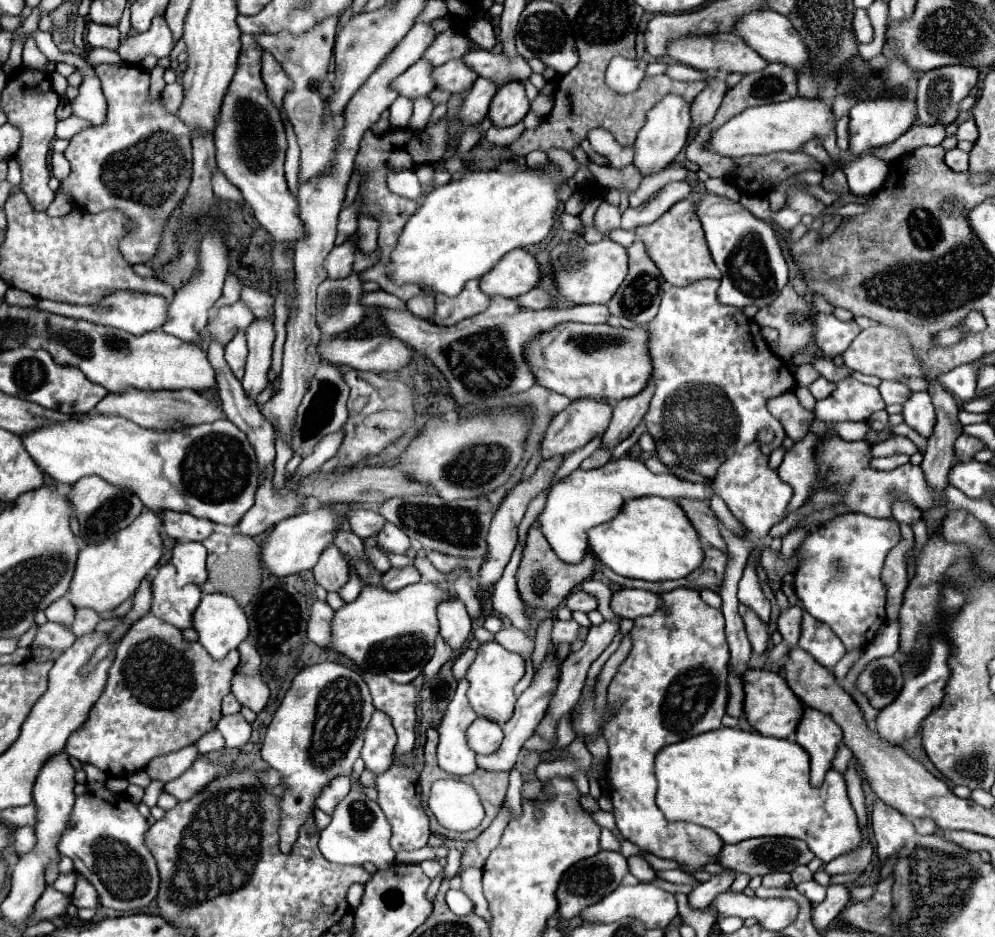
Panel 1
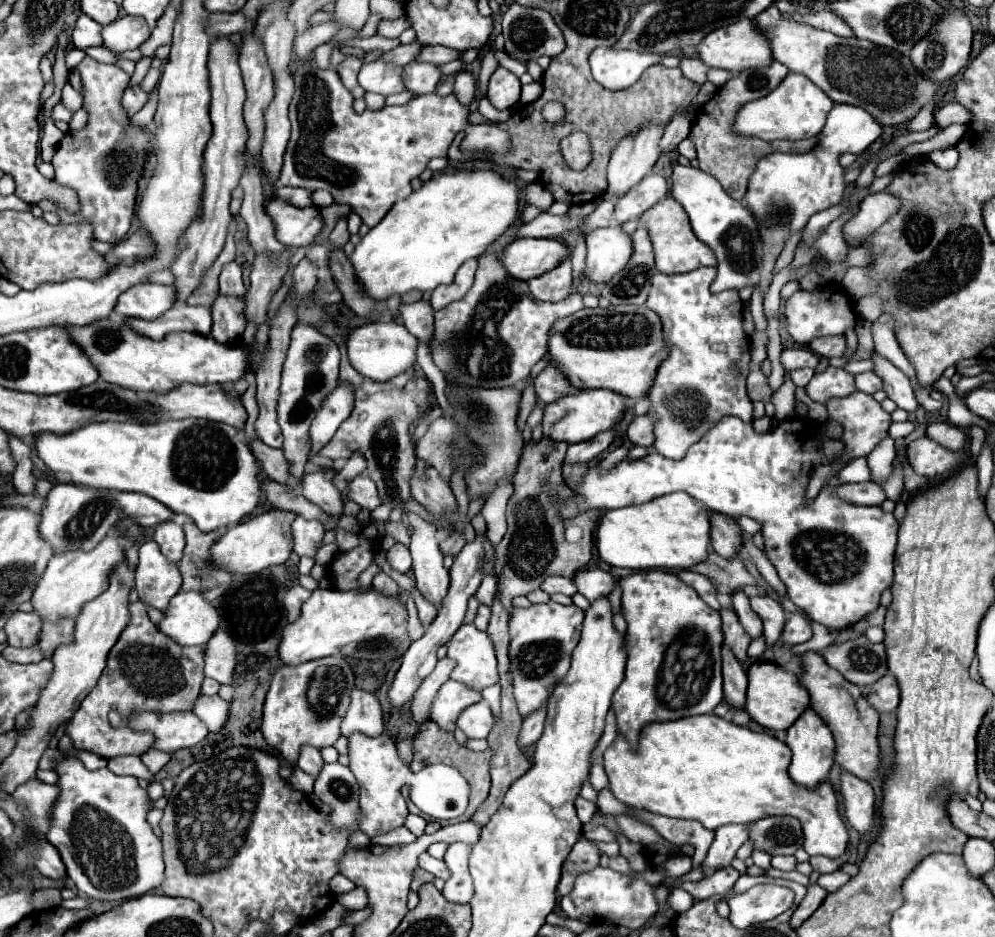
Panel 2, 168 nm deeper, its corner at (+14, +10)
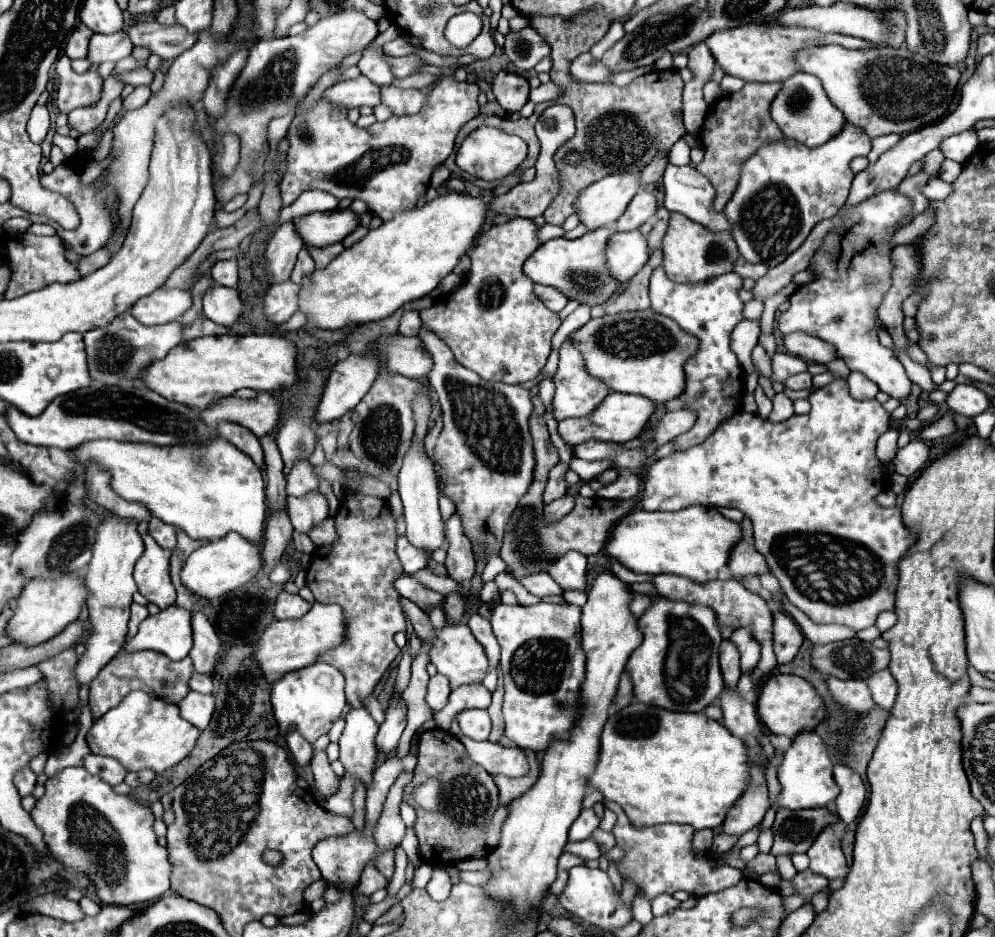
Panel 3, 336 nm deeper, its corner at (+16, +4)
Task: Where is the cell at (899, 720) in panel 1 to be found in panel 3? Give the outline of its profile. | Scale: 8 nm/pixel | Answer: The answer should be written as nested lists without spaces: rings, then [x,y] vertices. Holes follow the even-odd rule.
[[[882,670],[882,672],[872,674],[868,678],[868,686],[870,686],[874,702],[880,708],[890,710],[894,706],[894,700],[896,700],[896,680],[890,674],[890,670]]]

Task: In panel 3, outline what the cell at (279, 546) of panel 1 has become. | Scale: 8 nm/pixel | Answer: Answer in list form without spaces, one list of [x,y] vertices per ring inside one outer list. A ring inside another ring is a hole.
[[[234,532],[224,536],[224,540],[214,540],[208,542],[204,546],[200,546],[198,550],[194,550],[182,564],[182,584],[196,596],[206,598],[206,600],[214,600],[220,598],[240,586],[244,586],[246,582],[250,582],[262,568],[262,558],[260,558],[260,550],[256,544],[248,544],[248,540],[244,540],[242,536],[236,536]]]

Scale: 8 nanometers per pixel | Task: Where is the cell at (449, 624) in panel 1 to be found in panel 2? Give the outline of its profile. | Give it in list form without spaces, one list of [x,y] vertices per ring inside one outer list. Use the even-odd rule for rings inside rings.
[[[408,518],[408,520],[414,528],[410,554],[414,560],[412,570],[416,576],[416,588],[428,602],[440,608],[450,588],[450,576],[448,570],[442,566],[442,552],[438,548],[440,534],[432,524],[424,522],[422,518]]]

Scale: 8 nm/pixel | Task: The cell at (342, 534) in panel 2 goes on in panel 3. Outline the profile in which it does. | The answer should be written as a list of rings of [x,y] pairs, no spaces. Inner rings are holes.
[[[326,518],[322,520],[318,526],[314,526],[310,530],[310,540],[320,546],[320,544],[332,544],[332,540],[336,540],[336,526],[334,526],[334,518]]]

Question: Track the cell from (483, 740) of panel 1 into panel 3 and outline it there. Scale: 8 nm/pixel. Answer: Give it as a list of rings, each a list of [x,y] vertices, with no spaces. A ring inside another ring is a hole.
[[[462,710],[458,716],[462,734],[472,740],[488,740],[490,734],[490,716],[486,710]]]

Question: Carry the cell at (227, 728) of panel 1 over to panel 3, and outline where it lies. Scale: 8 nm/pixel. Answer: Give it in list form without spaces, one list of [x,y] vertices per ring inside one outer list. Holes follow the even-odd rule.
[[[190,690],[188,696],[178,704],[178,708],[182,710],[180,712],[182,718],[192,722],[196,728],[204,730],[212,718],[212,712],[214,712],[214,696]]]

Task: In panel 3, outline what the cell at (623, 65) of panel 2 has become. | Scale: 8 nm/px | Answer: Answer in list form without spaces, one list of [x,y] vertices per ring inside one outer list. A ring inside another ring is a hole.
[[[586,52],[586,54],[576,56],[576,60],[572,60],[570,76],[572,76],[574,82],[602,82],[602,84],[608,84],[612,72],[608,72],[608,68],[604,68],[602,62],[594,60]]]

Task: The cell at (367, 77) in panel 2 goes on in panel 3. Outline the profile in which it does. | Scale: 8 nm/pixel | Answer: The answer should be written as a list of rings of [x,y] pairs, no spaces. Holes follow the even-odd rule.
[[[358,76],[354,80],[336,82],[334,86],[326,88],[322,94],[336,108],[360,108],[360,106],[378,106],[380,104],[380,88],[372,84],[368,78]]]

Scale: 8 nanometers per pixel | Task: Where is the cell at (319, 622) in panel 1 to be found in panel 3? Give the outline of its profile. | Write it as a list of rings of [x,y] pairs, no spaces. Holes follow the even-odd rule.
[[[280,592],[274,604],[274,616],[276,620],[288,620],[288,618],[300,618],[310,610],[310,604],[302,600],[298,594]]]

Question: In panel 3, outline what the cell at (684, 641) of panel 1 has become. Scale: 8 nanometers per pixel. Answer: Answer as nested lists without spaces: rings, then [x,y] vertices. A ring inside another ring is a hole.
[[[656,596],[654,604],[640,616],[638,624],[644,642],[632,652],[626,664],[634,682],[634,700],[672,712],[702,712],[720,696],[724,690],[718,664],[722,636],[710,608]]]

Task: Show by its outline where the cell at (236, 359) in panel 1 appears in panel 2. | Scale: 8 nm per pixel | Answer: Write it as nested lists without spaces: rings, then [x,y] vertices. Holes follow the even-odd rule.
[[[222,294],[216,298],[212,306],[212,332],[210,336],[218,344],[236,344],[246,328],[242,322],[242,298],[222,298]]]

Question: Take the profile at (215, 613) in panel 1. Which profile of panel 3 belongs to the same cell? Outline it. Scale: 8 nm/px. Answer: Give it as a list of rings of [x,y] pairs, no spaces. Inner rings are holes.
[[[170,606],[156,616],[148,616],[134,638],[128,638],[124,652],[154,650],[166,654],[170,660],[179,661],[188,656],[192,648],[190,612]]]

